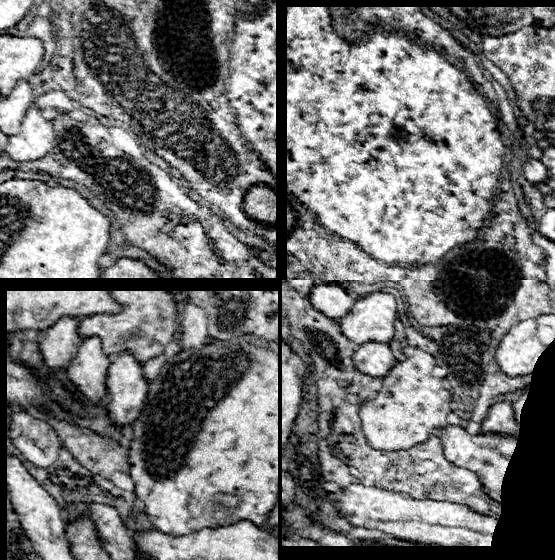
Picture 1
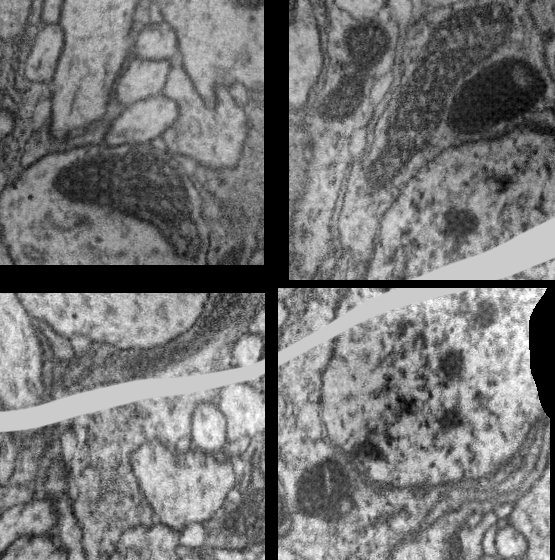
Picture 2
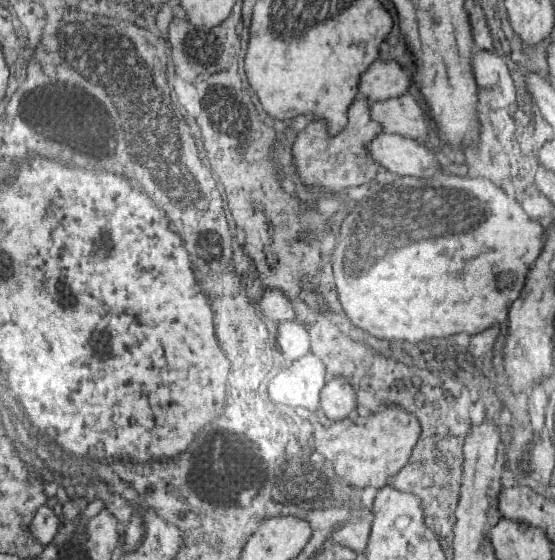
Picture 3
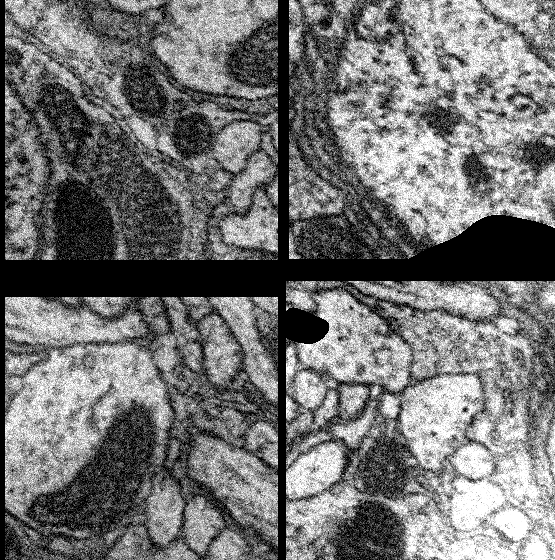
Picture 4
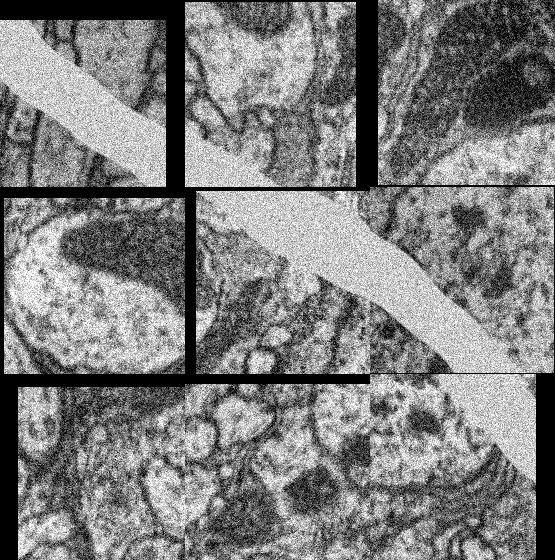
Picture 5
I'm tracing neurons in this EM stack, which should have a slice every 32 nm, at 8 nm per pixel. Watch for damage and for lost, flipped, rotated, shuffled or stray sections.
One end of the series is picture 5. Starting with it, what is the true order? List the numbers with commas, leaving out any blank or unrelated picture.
5, 2, 4, 3, 1

